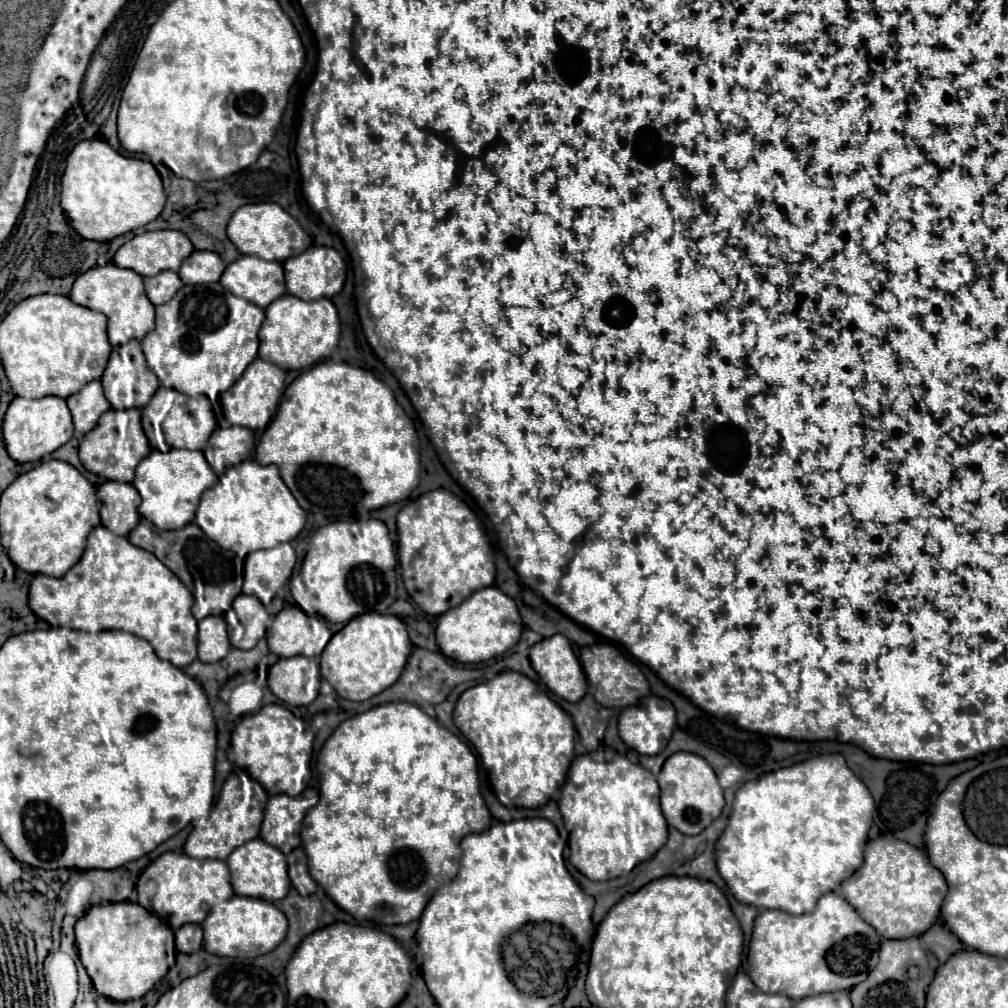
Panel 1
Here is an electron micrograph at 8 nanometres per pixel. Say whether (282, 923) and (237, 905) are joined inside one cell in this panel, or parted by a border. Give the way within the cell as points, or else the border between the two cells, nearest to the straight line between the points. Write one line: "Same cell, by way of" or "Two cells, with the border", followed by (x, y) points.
Same cell, by way of (265, 928), (250, 909)

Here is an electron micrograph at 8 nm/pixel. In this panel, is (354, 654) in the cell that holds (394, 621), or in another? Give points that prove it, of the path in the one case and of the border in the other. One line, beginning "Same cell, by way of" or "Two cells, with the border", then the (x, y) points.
Same cell, by way of (365, 629)

